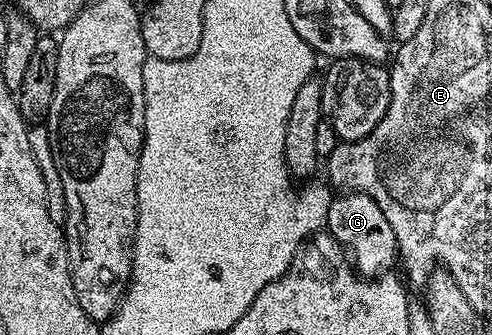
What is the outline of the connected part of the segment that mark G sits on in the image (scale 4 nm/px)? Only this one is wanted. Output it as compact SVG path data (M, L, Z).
M338 193L328 205L325 230L344 248L355 272L362 277L377 277L387 274L399 258L396 233L388 225L388 217L380 213L380 205L371 195L361 193Z

